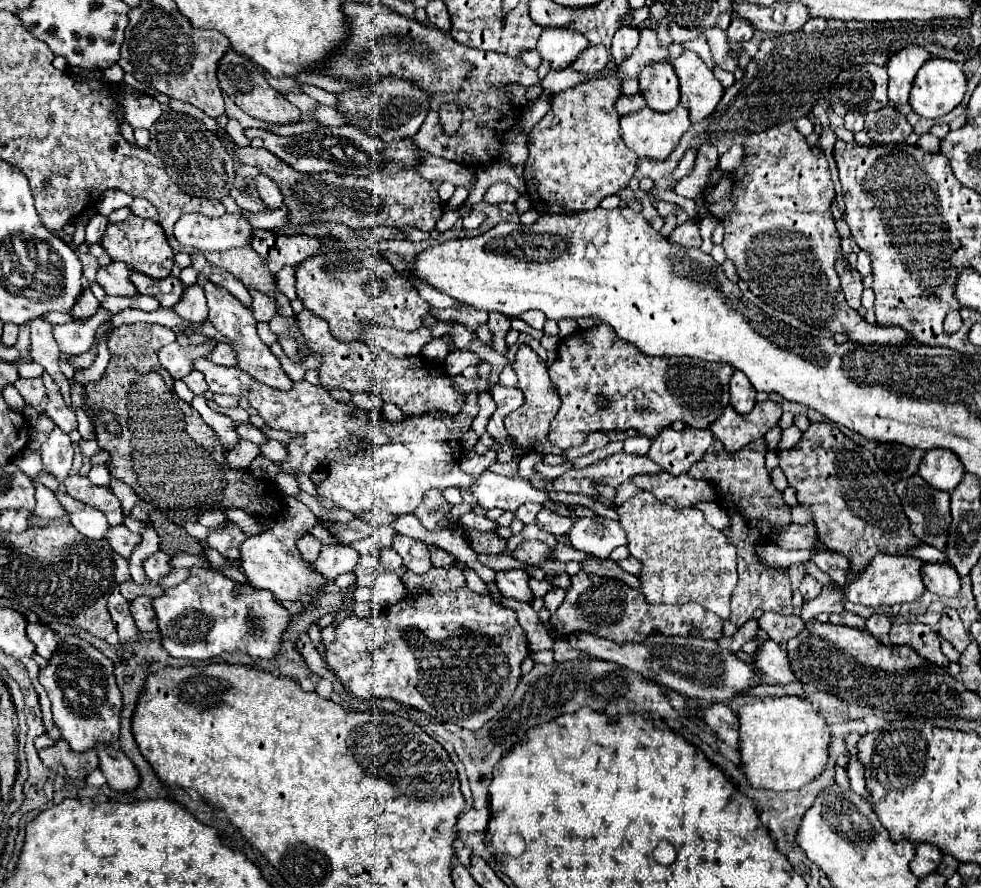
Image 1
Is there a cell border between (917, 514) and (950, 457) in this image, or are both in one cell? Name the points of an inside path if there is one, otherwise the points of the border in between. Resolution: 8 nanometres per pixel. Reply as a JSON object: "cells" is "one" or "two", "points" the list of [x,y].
{"cells":"two","points":[[918,473],[928,483],[928,486],[931,486],[934,490],[949,491],[949,493],[951,493]]}

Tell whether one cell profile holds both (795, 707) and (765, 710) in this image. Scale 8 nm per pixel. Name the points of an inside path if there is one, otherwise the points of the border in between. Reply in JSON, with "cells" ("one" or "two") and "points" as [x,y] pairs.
{"cells":"one","points":[[780,708]]}

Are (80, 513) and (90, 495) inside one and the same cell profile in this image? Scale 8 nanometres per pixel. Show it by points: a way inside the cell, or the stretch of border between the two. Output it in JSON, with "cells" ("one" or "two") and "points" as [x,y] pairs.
{"cells":"two","points":[[66,493],[74,498],[74,500],[86,504],[86,506],[101,510],[101,513],[104,513],[104,516],[107,518],[109,527]]}

